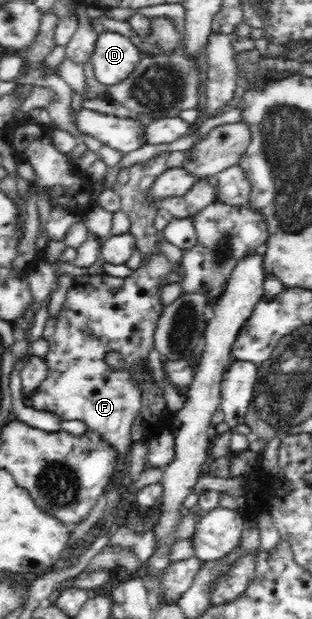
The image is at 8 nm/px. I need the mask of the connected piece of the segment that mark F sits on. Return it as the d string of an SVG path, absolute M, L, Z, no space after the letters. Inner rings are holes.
M156 237L156 241L154 241L154 245L152 245L152 249L150 249L150 251L141 251L142 256L140 259L140 265L138 269L134 269L128 277L110 277L109 274L85 274L73 279L71 288L67 293L67 302L64 303L62 313L60 313L56 319L56 325L54 325L54 335L50 340L48 340L49 351L44 359L47 372L46 378L40 385L38 391L31 396L32 407L34 409L37 409L38 411L54 412L63 420L80 419L84 421L87 427L91 427L94 431L99 431L112 444L112 446L116 446L116 448L118 448L118 452L120 452L120 455L126 453L128 448L132 445L132 422L134 421L136 415L141 411L144 395L146 395L146 393L150 393L150 389L152 389L154 385L157 385L155 382L156 377L153 378L153 374L148 368L148 355L153 348L153 334L156 329L158 319L162 316L164 310L164 303L162 303L162 289L166 287L166 277L174 271L172 261L164 255L164 251L162 251L162 247L160 247L158 243L159 242ZM112 350L119 352L125 357L125 369L111 370L105 363L105 354Z

